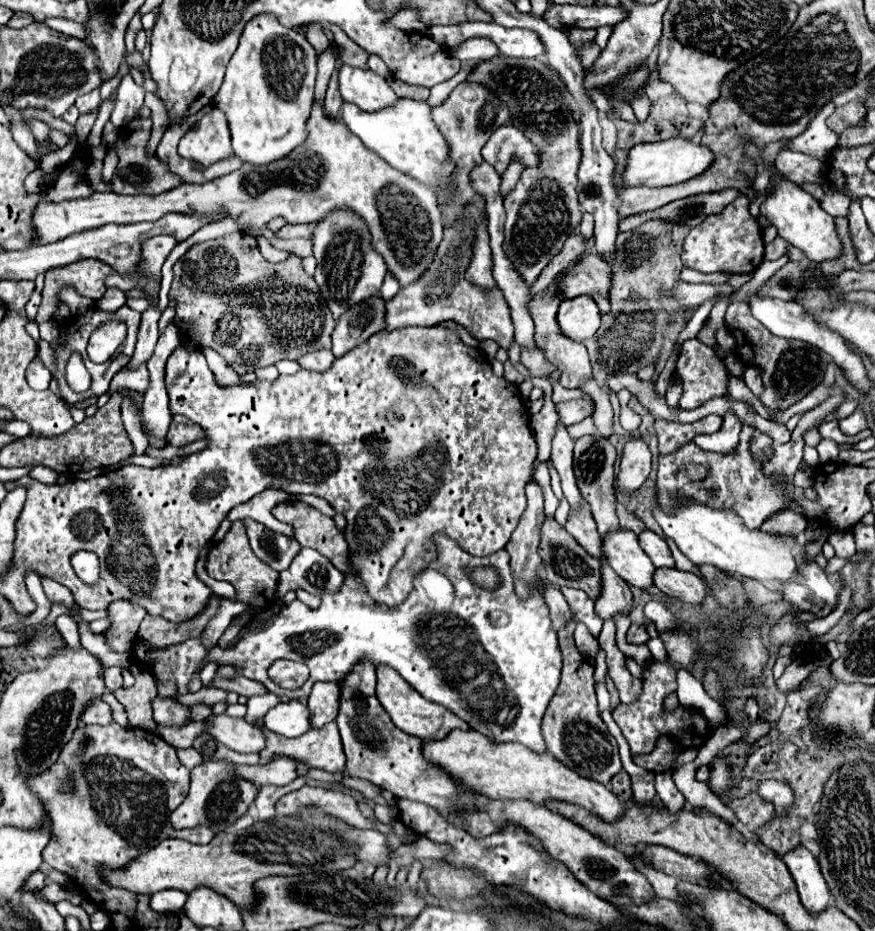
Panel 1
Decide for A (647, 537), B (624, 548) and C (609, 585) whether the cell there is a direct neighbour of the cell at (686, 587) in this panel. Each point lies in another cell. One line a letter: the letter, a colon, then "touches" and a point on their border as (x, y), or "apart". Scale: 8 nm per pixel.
A: touches (665, 567)
B: touches (652, 577)
C: apart

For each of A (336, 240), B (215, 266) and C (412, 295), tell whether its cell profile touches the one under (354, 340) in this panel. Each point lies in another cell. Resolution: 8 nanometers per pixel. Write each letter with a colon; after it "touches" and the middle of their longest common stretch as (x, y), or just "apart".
A: touches (357, 303)
B: touches (331, 333)
C: touches (385, 314)

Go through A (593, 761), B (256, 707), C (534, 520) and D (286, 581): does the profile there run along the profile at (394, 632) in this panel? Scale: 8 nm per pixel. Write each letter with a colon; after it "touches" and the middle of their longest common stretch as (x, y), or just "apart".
A: touches (554, 690)
B: touches (274, 693)
C: touches (515, 579)
D: touches (335, 591)

